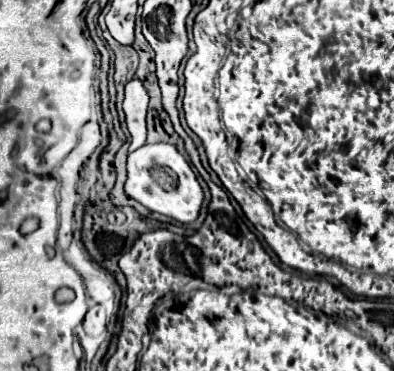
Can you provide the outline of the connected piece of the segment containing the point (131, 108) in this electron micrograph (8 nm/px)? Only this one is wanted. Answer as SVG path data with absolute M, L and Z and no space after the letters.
M130 80L126 84L126 98L124 98L124 114L128 132L132 136L130 152L140 148L146 142L146 108L148 108L148 94L140 80Z

